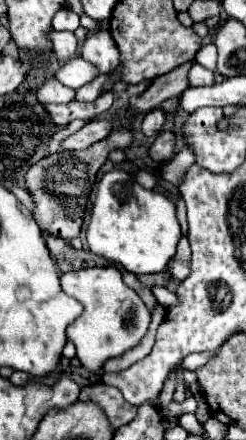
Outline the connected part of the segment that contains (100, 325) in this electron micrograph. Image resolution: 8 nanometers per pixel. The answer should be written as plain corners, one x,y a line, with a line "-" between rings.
91,267
79,271
67,271
61,275
63,291
83,303
83,313
67,327
67,339
75,343
77,357
85,369
97,371
111,357
123,355
135,347
149,329
151,313
139,295
127,287
117,267

